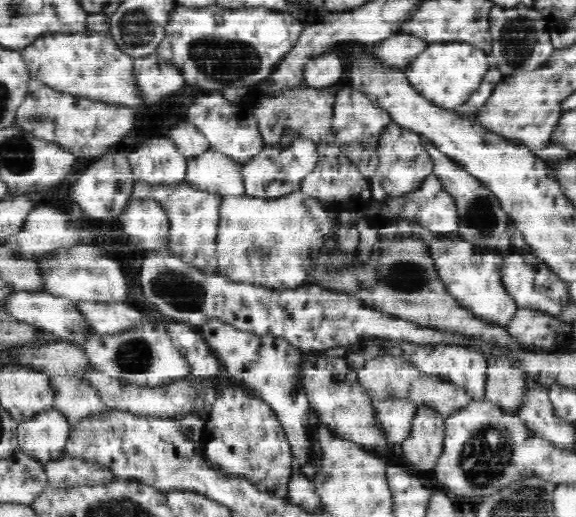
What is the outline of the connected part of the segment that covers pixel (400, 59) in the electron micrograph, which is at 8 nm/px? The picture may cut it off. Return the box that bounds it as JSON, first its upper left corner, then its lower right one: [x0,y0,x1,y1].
[379,36,427,68]

